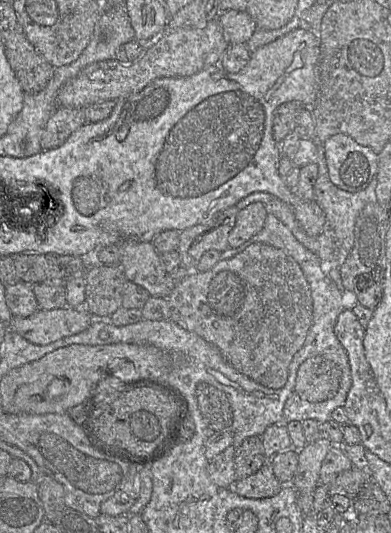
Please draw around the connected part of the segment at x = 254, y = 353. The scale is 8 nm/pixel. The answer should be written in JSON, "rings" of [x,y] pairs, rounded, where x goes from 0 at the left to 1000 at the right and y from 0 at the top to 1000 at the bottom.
{"rings":[[[652,456],[604,480],[563,488],[547,501],[524,510],[491,508],[478,520],[460,527],[430,555],[437,585],[437,600],[468,617],[494,623],[529,642],[547,647],[568,664],[573,674],[606,696],[629,704],[652,717],[691,728],[719,730],[729,724],[739,685],[754,662],[775,649],[798,606],[798,553],[793,537],[762,493],[726,471],[683,458]]]}

